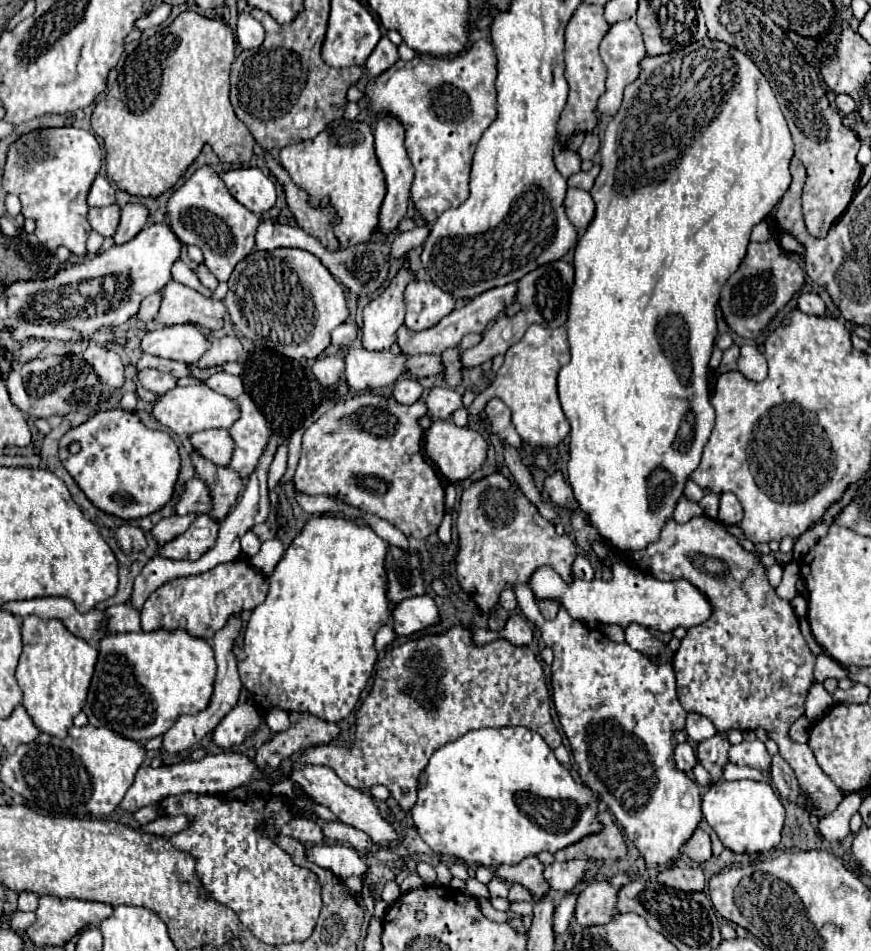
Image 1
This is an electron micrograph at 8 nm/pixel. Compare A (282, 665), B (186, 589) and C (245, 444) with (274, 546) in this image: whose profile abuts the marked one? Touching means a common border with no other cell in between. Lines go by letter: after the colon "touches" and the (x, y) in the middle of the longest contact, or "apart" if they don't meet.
A: touches (276, 564)
B: touches (257, 569)
C: apart

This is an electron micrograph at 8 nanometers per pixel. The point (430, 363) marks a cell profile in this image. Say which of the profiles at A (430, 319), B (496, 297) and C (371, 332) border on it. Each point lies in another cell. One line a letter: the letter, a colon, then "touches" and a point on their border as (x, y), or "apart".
A: apart
B: touches (424, 353)
C: apart

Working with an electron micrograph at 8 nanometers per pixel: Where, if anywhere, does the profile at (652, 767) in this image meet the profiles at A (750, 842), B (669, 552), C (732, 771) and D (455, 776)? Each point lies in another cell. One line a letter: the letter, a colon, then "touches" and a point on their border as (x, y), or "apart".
A: touches (701, 806)
B: touches (675, 689)
C: apart
D: touches (594, 791)

